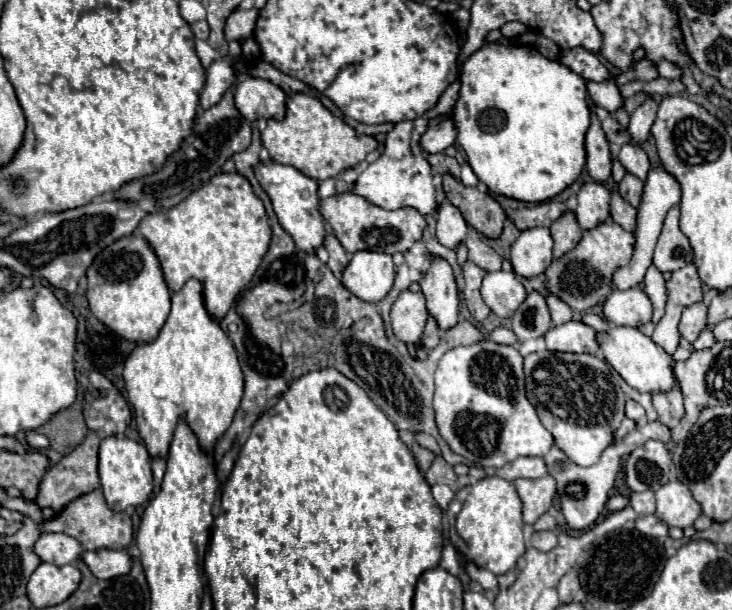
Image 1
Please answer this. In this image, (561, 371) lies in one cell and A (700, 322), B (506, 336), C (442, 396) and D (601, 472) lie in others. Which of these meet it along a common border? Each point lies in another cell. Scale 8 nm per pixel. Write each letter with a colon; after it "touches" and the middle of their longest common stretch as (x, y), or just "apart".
A: apart
B: apart
C: touches (537, 414)
D: touches (578, 463)

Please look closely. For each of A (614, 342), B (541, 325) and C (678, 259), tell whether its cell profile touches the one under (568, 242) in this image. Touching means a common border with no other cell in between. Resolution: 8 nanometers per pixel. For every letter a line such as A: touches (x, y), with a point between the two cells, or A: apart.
A: apart
B: apart
C: apart

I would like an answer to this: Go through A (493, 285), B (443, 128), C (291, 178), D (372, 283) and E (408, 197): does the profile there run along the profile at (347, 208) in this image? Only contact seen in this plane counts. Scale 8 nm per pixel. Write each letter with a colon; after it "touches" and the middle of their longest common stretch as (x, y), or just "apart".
A: apart
B: apart
C: touches (319, 210)
D: touches (372, 251)
E: touches (388, 209)

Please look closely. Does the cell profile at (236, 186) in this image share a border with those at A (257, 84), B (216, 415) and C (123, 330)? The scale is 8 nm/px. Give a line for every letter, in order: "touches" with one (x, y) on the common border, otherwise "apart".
A: apart
B: touches (202, 294)
C: touches (157, 258)

